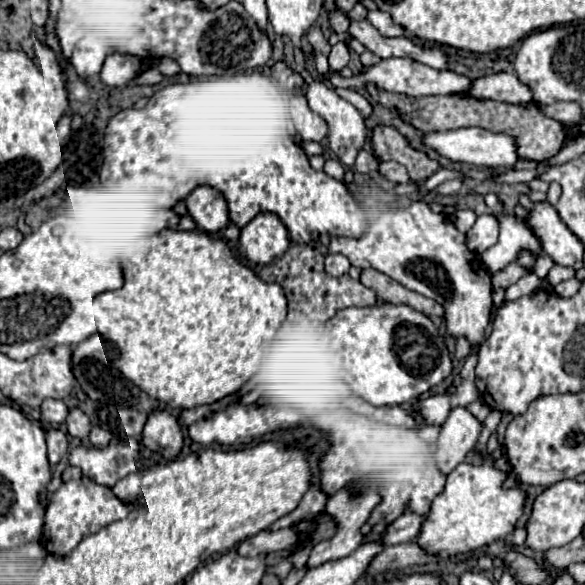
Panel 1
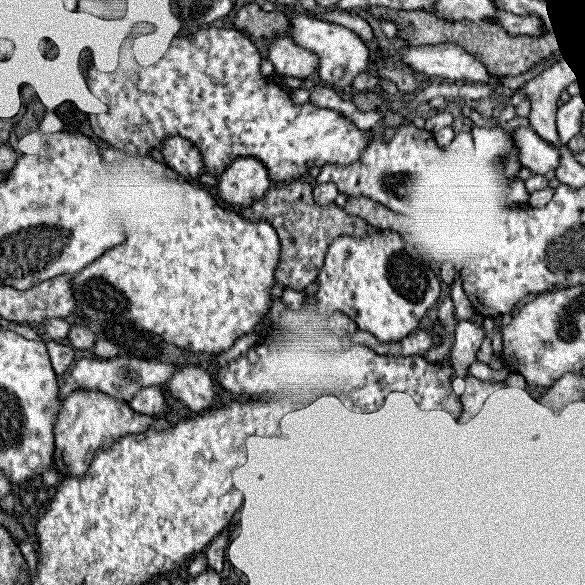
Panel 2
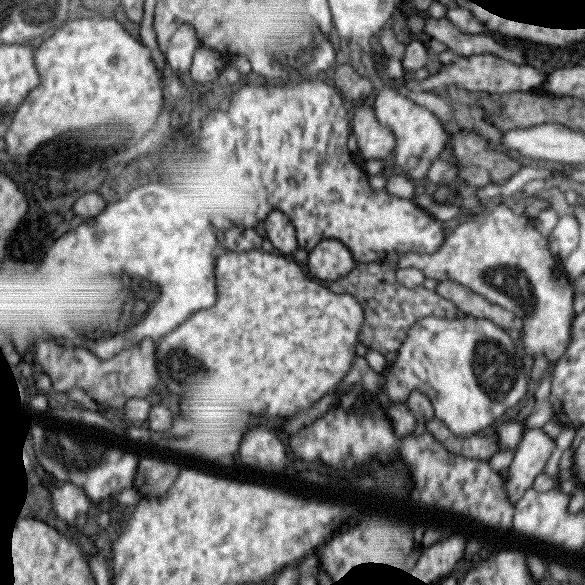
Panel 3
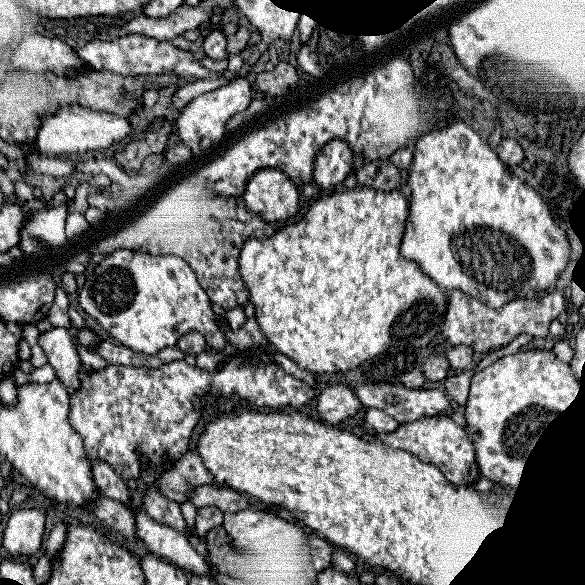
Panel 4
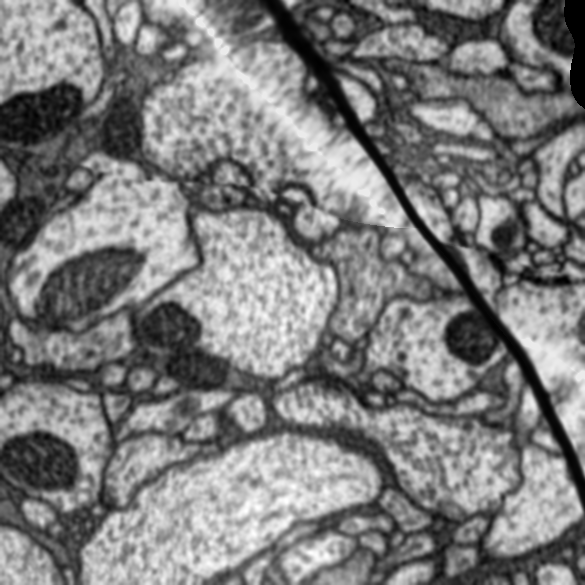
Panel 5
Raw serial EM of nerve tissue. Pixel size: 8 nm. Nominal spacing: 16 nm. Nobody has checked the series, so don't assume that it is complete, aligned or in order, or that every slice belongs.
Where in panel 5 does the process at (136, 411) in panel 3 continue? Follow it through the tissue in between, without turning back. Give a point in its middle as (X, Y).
(112, 374)

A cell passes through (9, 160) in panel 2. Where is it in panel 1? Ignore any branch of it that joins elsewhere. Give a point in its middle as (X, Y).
(9, 239)

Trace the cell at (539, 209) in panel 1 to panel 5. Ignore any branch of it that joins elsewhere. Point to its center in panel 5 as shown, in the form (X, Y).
(551, 233)

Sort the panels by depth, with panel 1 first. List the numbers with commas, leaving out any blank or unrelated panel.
1, 3, 4, 2, 5

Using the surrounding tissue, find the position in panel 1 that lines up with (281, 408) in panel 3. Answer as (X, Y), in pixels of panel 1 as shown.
(185, 400)

